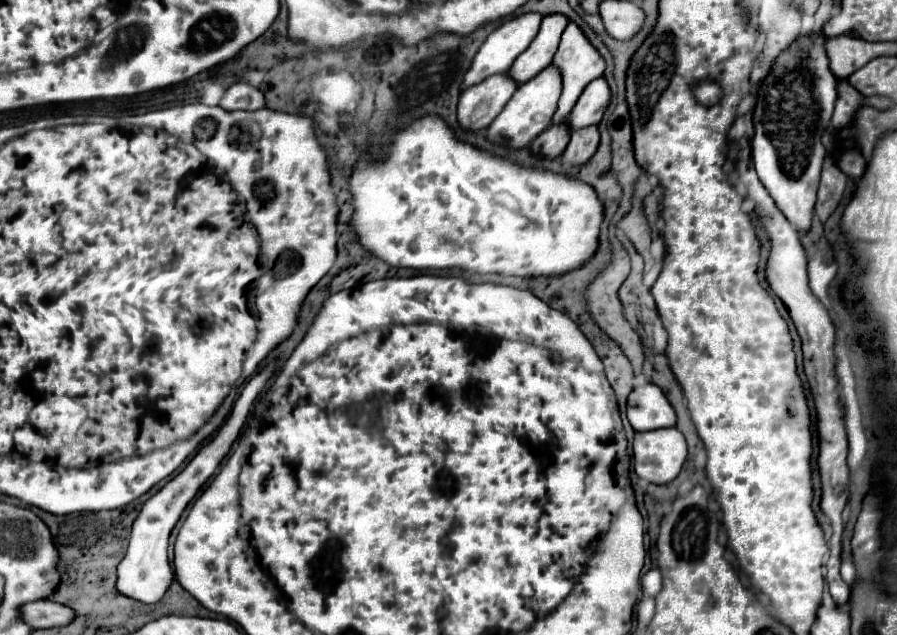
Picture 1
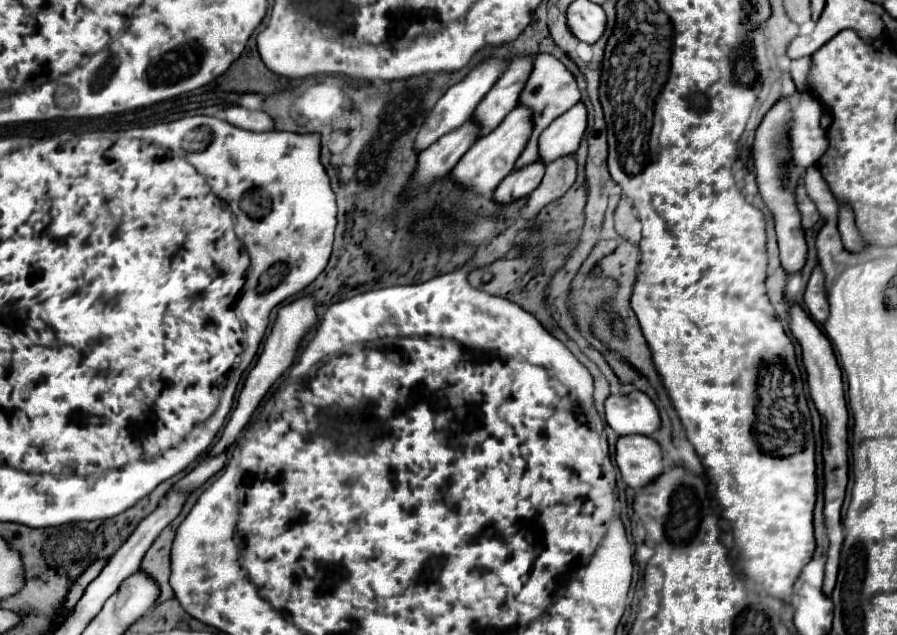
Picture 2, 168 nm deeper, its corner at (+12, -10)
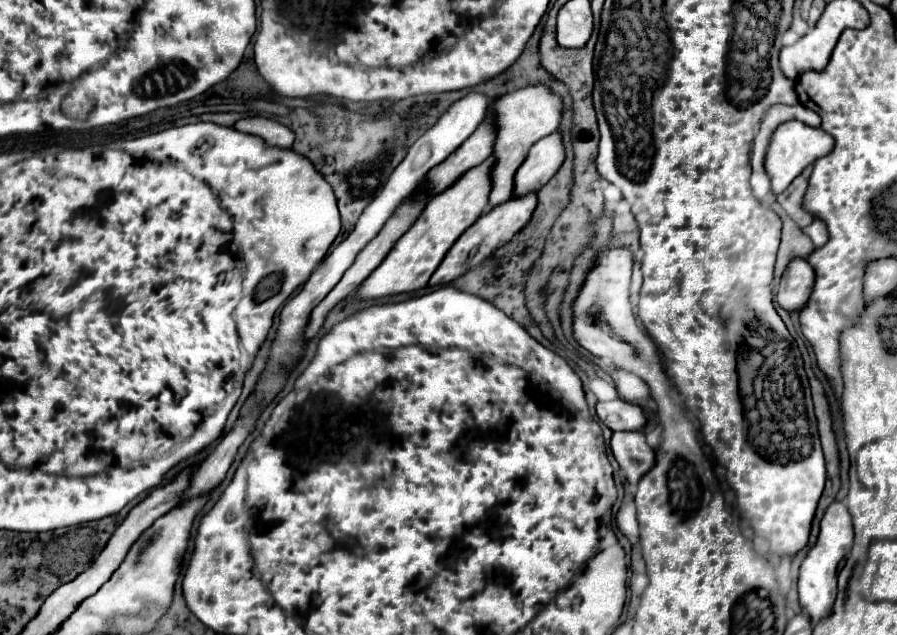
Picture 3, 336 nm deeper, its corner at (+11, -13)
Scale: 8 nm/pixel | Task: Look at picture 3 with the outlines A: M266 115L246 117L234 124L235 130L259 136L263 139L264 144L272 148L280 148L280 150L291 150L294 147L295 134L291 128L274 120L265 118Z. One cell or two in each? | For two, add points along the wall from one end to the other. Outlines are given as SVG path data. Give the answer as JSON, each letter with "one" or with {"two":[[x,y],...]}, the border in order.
{"A":"one"}

